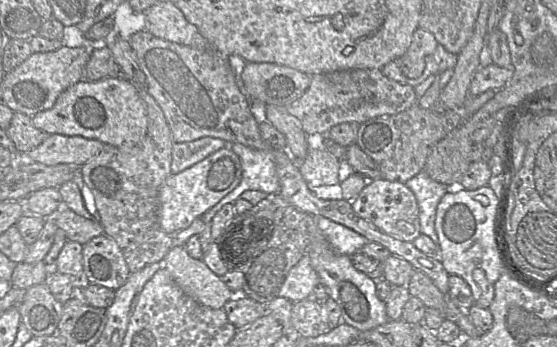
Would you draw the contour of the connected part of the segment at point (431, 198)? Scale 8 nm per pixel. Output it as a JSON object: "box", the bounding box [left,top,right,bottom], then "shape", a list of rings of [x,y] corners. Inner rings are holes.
{"box":[405,170,449,245],"shape":[[[424,170],[407,180],[405,185],[413,192],[418,203],[421,234],[427,235],[439,245],[435,231],[436,210],[449,187],[431,179]]]}

